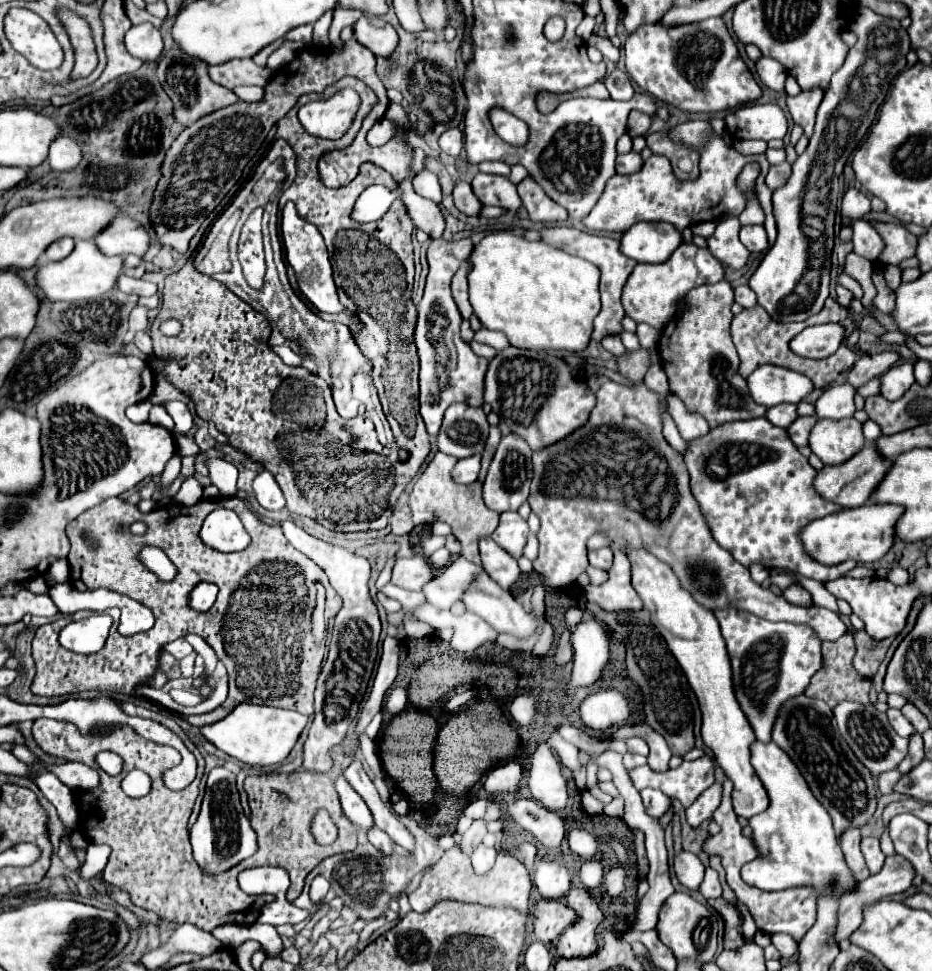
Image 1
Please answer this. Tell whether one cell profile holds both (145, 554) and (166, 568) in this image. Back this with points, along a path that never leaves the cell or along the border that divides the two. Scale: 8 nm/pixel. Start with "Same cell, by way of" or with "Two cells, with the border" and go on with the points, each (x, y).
Same cell, by way of (155, 559)

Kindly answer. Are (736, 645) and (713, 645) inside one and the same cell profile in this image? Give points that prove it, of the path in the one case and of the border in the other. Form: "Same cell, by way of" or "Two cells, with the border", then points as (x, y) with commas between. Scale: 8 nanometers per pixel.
Two cells, with the border (714, 612), (730, 657), (734, 698), (737, 698), (738, 706), (742, 709), (742, 714), (745, 714), (750, 724)

